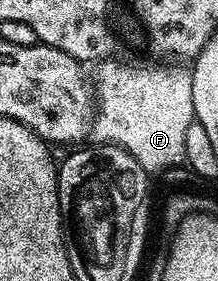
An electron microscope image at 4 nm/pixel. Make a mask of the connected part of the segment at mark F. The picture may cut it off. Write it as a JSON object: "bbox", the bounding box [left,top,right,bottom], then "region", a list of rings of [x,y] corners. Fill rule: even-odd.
{"bbox":[95,58,195,173],"region":[[[116,58],[112,59],[107,59],[101,62],[98,62],[96,64],[97,67],[97,83],[95,79],[95,135],[98,135],[99,138],[98,140],[104,141],[106,144],[109,145],[116,145],[121,148],[123,148],[127,154],[129,154],[131,157],[135,157],[135,161],[141,166],[143,170],[145,170],[146,173],[153,173],[153,171],[165,171],[168,169],[168,167],[177,167],[177,166],[182,166],[182,164],[185,163],[185,150],[183,149],[183,145],[185,144],[185,138],[187,134],[187,125],[191,125],[195,121],[195,116],[193,113],[193,76],[190,74],[188,70],[185,71],[183,68],[184,66],[181,65],[153,65],[157,67],[132,67],[131,64],[129,63],[117,63],[121,62],[118,61]]]}

